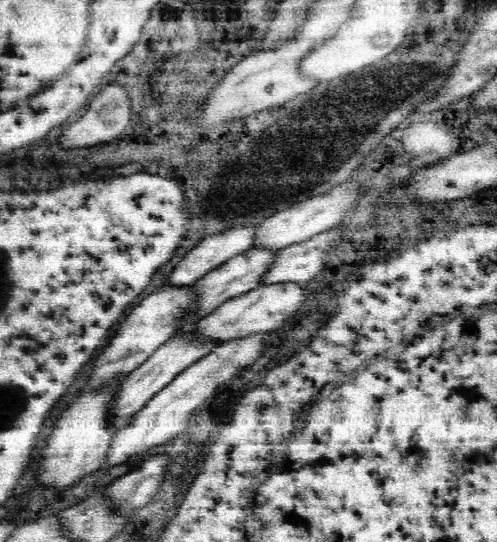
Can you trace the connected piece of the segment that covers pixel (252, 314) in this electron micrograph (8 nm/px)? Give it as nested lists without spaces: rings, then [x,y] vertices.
[[[260,284],[254,290],[236,296],[232,300],[214,308],[208,316],[204,316],[198,321],[197,334],[205,340],[211,340],[214,344],[219,345],[228,340],[252,336],[252,334],[262,334],[282,327],[283,322],[294,315],[304,301],[306,294],[304,284]]]

